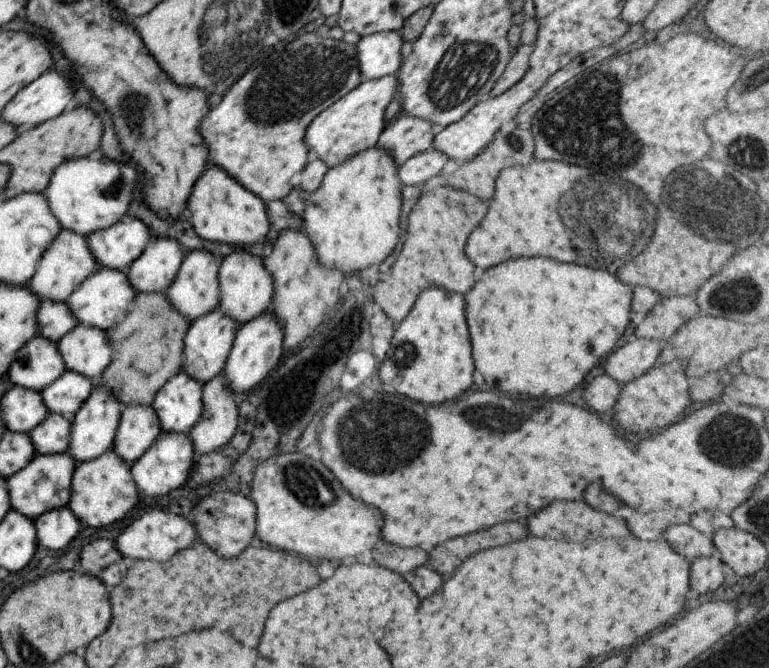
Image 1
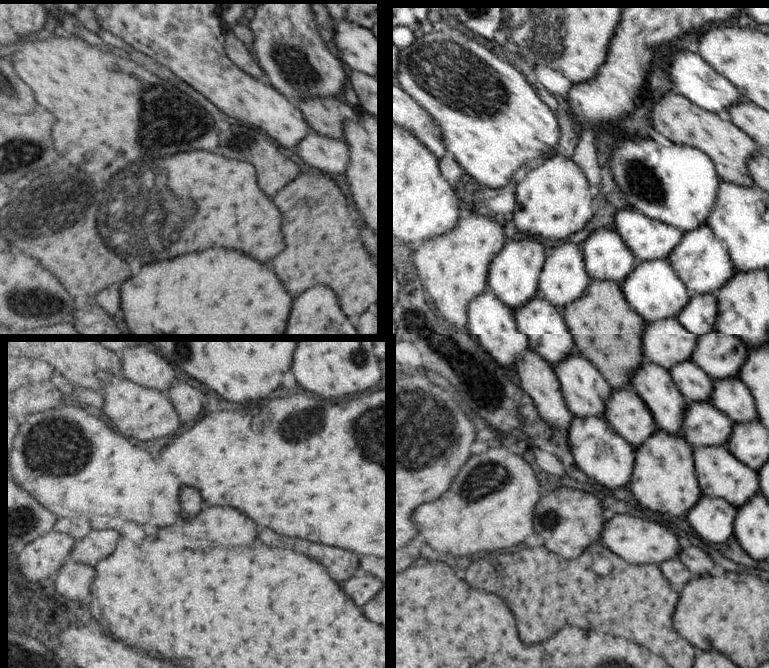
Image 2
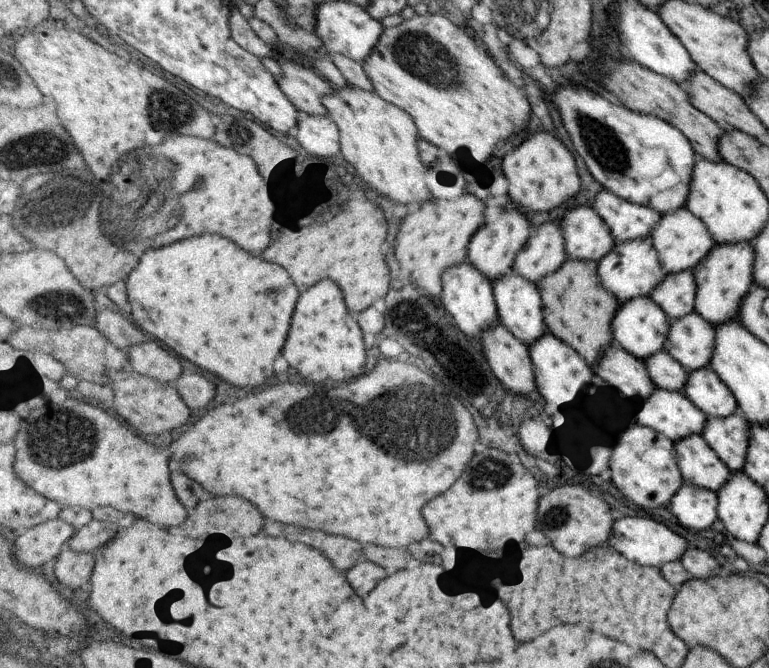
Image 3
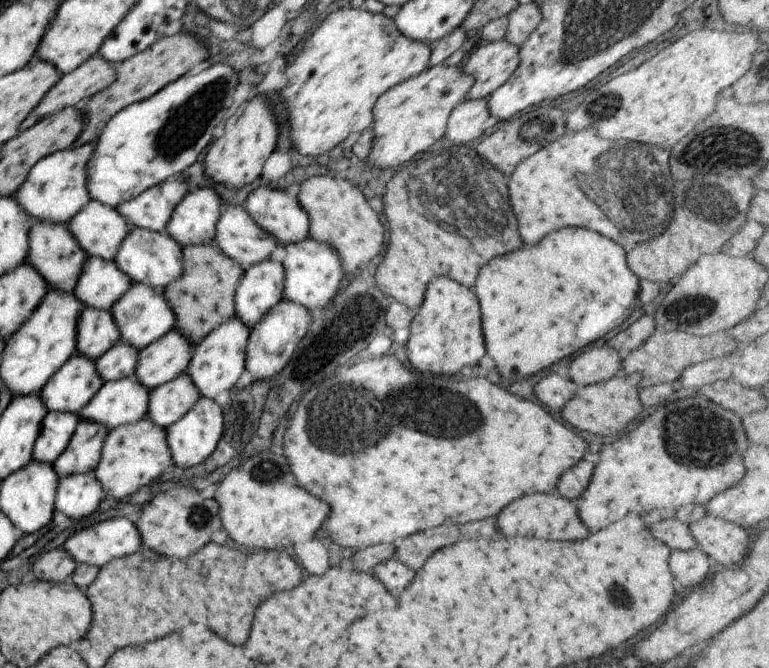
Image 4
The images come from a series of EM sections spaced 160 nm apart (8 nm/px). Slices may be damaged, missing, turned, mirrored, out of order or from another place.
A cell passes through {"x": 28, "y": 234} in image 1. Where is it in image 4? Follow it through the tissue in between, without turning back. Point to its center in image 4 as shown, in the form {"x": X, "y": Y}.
{"x": 57, "y": 189}

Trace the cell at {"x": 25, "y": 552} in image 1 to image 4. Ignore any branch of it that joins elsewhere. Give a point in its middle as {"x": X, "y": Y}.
{"x": 29, "y": 497}

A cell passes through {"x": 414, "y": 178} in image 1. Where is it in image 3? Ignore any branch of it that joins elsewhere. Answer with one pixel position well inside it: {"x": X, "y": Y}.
{"x": 318, "y": 136}

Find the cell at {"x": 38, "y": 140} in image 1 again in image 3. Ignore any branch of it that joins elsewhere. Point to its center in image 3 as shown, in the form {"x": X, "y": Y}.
{"x": 642, "y": 90}

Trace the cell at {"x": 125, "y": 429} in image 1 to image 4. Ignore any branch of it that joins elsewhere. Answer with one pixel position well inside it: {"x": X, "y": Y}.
{"x": 168, "y": 404}

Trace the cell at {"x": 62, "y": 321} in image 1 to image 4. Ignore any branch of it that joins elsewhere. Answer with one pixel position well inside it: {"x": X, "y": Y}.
{"x": 103, "y": 283}

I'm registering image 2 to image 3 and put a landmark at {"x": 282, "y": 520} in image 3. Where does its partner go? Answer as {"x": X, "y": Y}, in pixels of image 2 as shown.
{"x": 290, "y": 528}

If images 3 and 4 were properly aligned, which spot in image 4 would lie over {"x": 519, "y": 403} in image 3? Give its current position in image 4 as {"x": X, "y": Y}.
{"x": 249, "y": 403}

